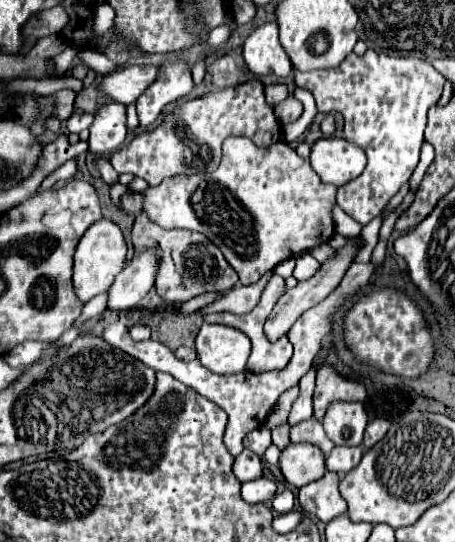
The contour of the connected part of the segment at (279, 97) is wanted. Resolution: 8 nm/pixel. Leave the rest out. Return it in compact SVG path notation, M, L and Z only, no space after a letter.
M284 83L266 85L266 87L264 87L264 91L266 91L266 101L268 101L270 105L276 105L278 101L284 101L284 99L288 97L288 89L286 89L286 85L284 85Z

